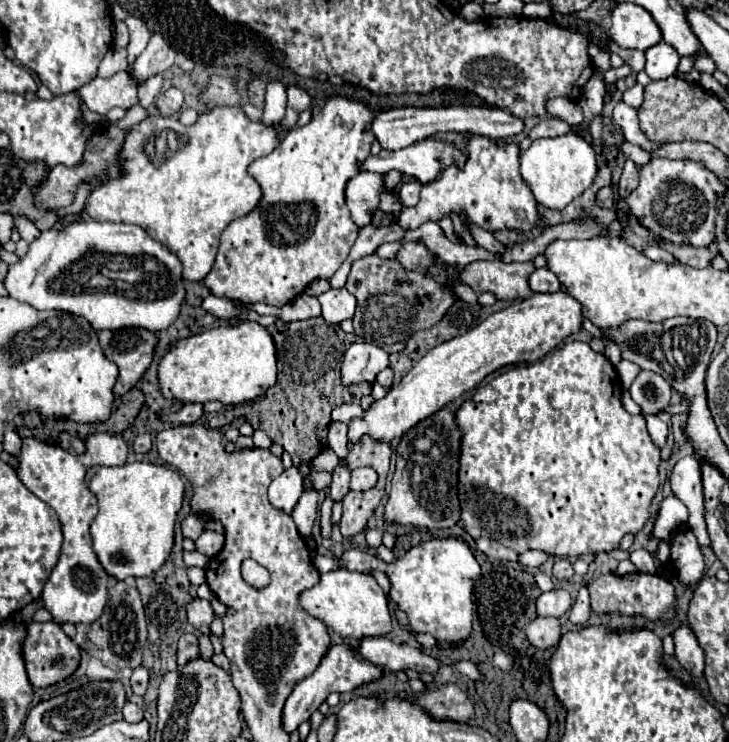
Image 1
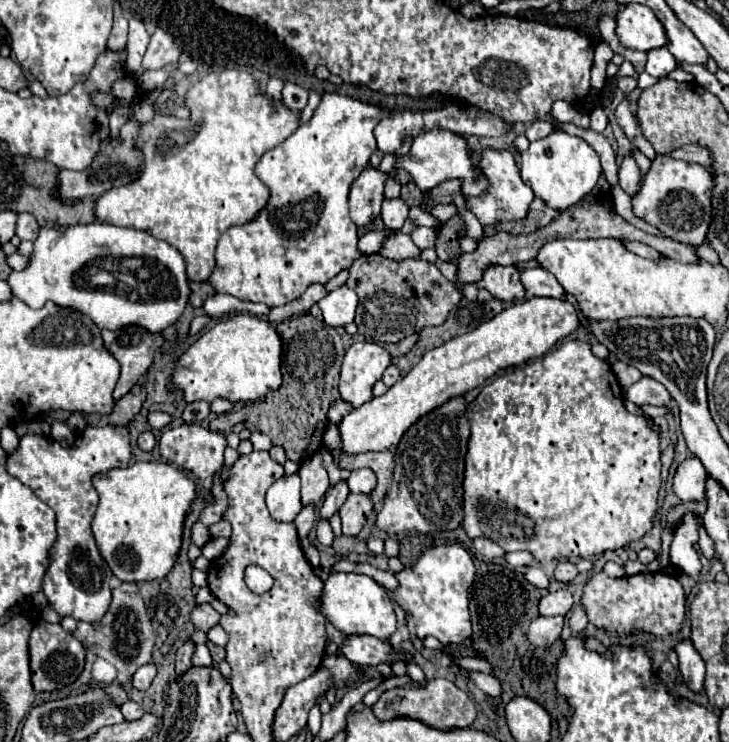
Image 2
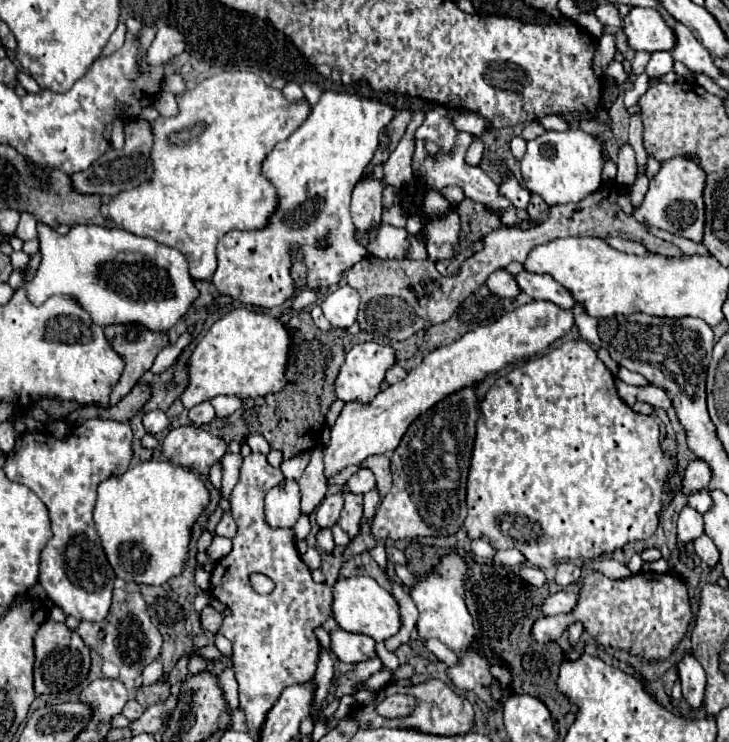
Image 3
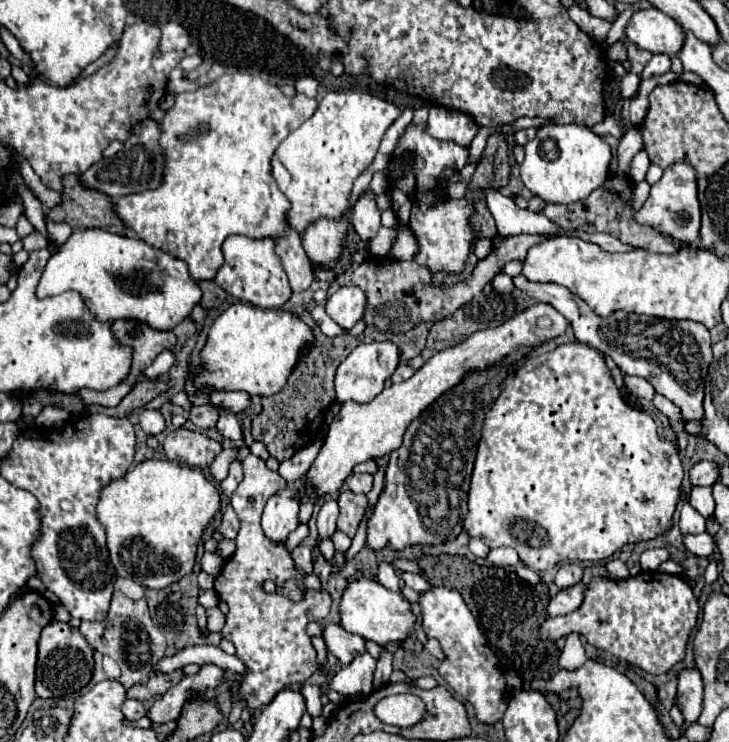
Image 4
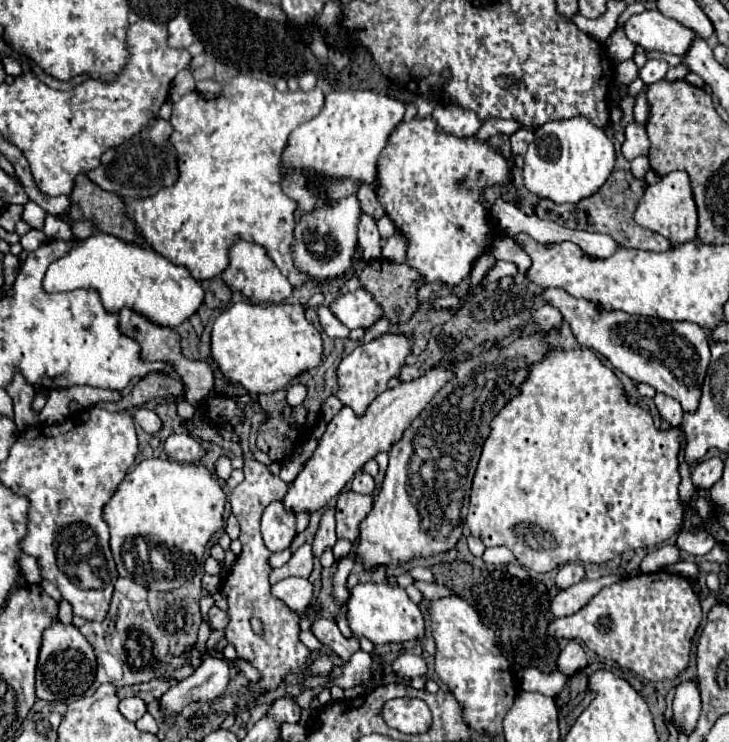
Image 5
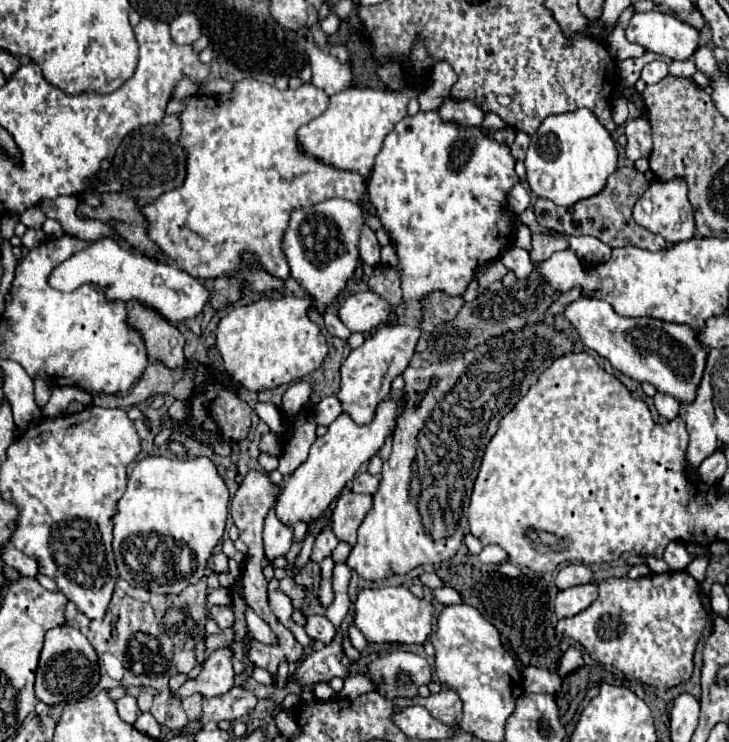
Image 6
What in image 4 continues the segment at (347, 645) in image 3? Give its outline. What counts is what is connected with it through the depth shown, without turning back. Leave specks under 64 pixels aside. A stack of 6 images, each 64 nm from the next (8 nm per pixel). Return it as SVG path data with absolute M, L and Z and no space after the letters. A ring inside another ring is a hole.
M328 624L324 626L324 640L328 650L346 666L356 656L366 652L366 640L362 636L346 632L340 624Z

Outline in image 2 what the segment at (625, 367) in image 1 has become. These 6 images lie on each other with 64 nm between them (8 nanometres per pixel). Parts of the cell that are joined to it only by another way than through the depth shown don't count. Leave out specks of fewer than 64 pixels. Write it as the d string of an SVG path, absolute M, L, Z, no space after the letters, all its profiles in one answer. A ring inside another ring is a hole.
M616 362L616 364L612 366L612 370L614 370L614 374L618 376L622 388L628 388L628 386L632 386L636 380L642 378L642 374L640 374L638 368L632 368L630 364L624 364L624 362Z

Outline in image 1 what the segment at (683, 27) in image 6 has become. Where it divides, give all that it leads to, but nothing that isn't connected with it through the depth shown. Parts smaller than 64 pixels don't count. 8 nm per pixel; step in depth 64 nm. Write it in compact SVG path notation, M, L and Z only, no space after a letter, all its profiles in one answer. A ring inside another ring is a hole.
M616 4L610 12L610 38L620 48L646 50L662 40L658 24L638 4Z

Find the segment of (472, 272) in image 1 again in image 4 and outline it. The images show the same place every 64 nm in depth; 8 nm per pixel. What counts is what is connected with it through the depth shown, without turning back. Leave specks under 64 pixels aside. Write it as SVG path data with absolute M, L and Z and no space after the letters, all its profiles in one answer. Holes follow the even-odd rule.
M504 272L496 274L496 276L492 278L490 284L492 284L494 292L498 292L498 294L510 294L510 292L514 290L514 282L512 282L512 278L510 278L508 274L504 274Z

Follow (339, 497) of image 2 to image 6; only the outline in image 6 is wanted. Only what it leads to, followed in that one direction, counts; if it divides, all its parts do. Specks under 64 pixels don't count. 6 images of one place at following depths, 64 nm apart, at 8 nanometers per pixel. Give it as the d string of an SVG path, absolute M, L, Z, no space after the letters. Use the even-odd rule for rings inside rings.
M332 526L322 528L322 532L320 532L320 534L316 536L316 540L314 540L312 560L314 560L314 562L322 562L326 556L332 554L332 550L336 548L336 544L338 544L338 540L336 540L336 536L334 536L334 532L332 532Z

